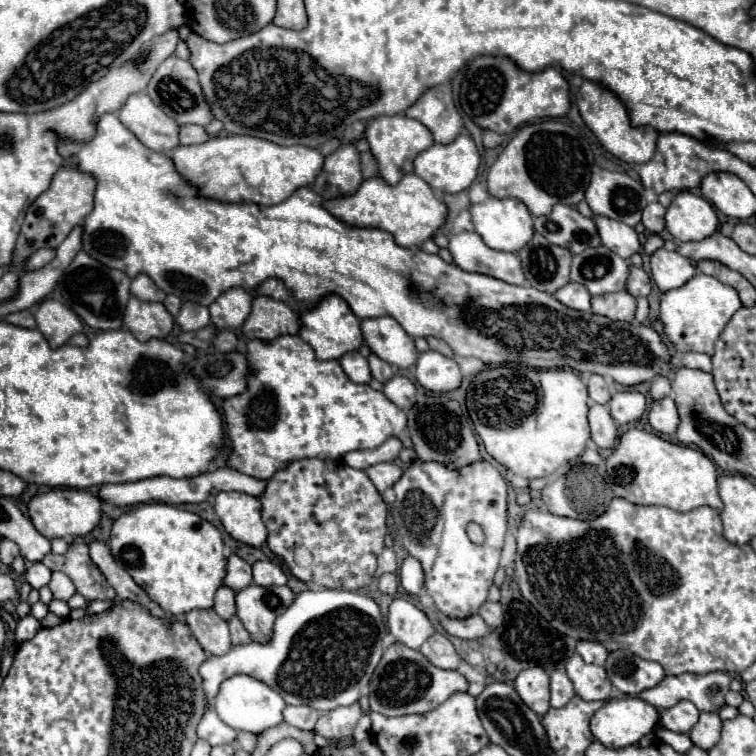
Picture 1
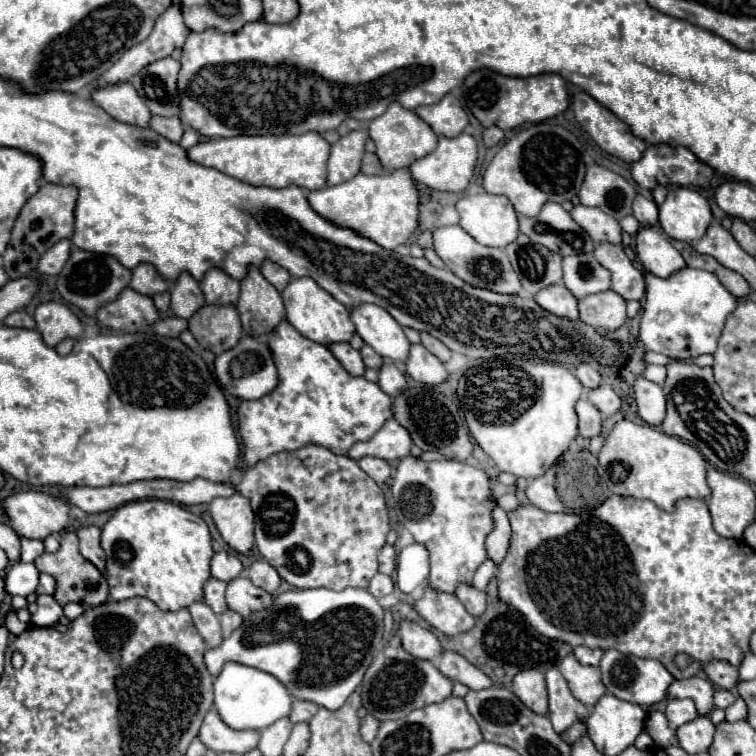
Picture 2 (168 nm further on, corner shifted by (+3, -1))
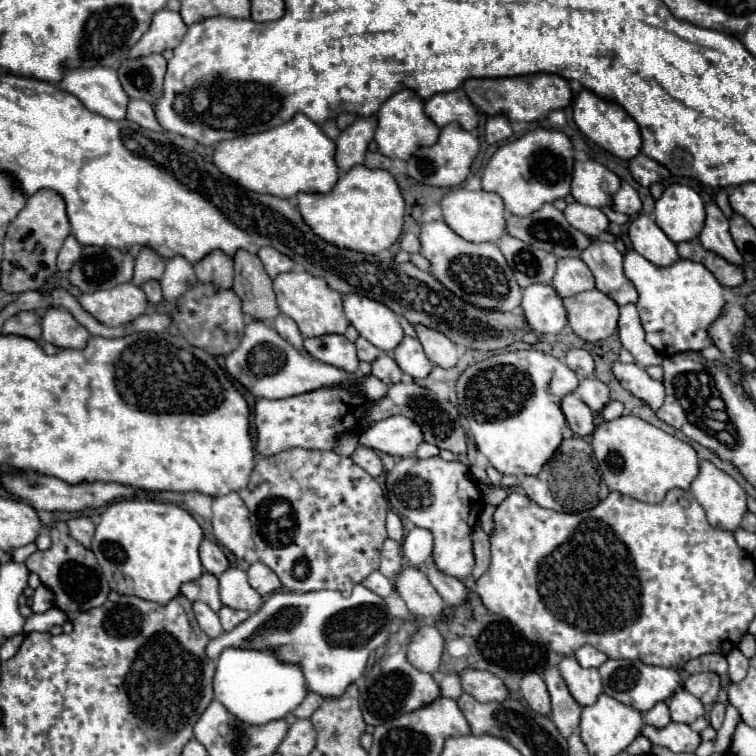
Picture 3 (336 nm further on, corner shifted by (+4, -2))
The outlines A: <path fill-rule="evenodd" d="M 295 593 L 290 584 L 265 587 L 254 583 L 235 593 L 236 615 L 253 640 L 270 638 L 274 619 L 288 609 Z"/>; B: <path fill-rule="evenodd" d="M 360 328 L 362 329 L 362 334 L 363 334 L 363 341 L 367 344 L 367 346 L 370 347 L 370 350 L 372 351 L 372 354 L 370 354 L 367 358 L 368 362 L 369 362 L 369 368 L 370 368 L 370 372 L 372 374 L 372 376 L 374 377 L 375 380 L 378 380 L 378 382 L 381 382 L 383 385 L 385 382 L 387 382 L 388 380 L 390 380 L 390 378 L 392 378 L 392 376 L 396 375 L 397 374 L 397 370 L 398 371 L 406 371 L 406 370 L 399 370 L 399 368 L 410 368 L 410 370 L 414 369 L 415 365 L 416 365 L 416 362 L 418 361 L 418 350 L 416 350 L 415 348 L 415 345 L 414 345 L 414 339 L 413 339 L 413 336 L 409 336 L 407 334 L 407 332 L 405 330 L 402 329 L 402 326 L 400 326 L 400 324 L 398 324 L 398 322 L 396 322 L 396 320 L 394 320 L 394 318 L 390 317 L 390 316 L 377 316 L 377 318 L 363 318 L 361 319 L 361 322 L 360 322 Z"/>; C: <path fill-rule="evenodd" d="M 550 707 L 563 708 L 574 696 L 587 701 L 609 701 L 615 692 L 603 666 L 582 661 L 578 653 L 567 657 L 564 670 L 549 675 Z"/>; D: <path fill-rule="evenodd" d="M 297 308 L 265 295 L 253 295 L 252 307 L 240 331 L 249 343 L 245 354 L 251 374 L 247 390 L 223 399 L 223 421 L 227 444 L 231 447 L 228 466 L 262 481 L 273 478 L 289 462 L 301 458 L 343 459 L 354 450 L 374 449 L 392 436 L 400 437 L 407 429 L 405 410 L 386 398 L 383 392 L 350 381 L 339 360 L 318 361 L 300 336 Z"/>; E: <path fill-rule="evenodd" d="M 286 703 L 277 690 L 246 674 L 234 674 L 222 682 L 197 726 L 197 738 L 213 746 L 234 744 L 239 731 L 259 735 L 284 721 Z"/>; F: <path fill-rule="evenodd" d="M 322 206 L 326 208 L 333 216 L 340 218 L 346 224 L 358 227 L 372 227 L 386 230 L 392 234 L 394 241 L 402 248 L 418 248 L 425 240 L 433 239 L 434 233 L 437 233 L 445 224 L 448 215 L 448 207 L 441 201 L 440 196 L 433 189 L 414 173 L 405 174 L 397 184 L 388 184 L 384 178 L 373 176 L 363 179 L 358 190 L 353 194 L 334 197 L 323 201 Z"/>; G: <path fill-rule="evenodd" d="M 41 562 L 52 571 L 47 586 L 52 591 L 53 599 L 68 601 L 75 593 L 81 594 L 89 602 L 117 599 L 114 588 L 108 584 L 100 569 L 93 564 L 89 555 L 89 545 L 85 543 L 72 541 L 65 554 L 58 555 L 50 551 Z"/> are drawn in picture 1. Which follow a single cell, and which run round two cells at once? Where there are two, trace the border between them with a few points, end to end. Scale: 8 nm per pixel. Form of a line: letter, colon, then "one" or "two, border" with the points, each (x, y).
A: one
B: two, border (372, 353), (387, 361), (396, 370)
C: two, border (564, 670), (572, 684), (573, 690), (577, 694)
D: two, border (296, 334), (286, 333), (278, 335), (274, 339), (254, 338), (249, 341)
E: two, border (211, 705), (226, 724), (238, 731)
F: one
G: two, border (52, 571), (62, 571), (69, 578), (76, 592)

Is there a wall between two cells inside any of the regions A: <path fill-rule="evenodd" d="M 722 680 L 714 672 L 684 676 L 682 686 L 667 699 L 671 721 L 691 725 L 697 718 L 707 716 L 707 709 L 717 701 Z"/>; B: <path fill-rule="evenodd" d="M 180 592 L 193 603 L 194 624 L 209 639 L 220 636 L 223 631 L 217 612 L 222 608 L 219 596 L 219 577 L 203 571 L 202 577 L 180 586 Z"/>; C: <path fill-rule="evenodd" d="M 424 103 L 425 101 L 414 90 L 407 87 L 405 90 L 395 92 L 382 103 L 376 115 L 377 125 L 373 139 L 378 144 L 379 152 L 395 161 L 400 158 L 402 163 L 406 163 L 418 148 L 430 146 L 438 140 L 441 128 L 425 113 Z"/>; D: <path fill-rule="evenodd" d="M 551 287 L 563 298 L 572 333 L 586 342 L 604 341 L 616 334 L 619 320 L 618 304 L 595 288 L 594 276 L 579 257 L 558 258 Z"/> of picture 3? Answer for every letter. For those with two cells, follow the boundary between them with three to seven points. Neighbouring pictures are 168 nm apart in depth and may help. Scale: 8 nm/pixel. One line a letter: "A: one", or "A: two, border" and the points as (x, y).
A: two, border (682, 685), (694, 695), (707, 708)
B: two, border (192, 602), (199, 600), (207, 603), (216, 612)
C: one
D: two, border (594, 288), (579, 291), (563, 298)

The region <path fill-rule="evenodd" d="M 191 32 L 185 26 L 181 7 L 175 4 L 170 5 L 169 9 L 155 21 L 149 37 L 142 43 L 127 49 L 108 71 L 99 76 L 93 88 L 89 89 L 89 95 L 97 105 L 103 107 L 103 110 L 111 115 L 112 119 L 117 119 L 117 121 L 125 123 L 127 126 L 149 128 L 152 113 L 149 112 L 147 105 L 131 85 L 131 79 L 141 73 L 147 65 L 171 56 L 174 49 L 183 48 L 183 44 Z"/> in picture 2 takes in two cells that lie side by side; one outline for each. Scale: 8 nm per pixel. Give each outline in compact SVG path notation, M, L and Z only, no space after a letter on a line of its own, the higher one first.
M170 5L169 9L155 21L153 29L142 43L133 45L130 49L127 49L120 59L111 66L108 71L105 71L103 75L99 76L99 79L94 84L94 88L105 88L107 86L115 86L119 83L129 83L131 79L141 73L142 69L151 65L154 61L163 59L164 57L171 56L174 49L183 48L183 44L187 40L187 36L192 31L185 26L185 22L182 16L181 7L179 5Z
M131 82L105 88L93 87L88 93L97 105L111 115L112 119L117 119L127 126L149 128L152 113Z

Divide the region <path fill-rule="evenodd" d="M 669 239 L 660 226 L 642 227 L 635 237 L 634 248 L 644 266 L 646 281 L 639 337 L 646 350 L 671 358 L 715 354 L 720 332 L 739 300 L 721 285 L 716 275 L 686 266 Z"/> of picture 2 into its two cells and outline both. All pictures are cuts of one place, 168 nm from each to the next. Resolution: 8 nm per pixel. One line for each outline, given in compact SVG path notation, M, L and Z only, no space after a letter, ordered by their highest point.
M660 226L642 227L635 237L634 248L644 270L660 279L667 279L686 266L669 239Z
M685 266L667 279L660 279L646 271L644 277L646 296L640 315L639 337L646 350L671 358L715 354L724 323L739 302L721 285L716 275Z

